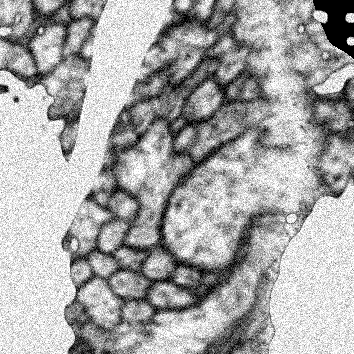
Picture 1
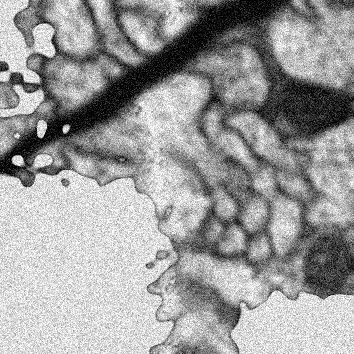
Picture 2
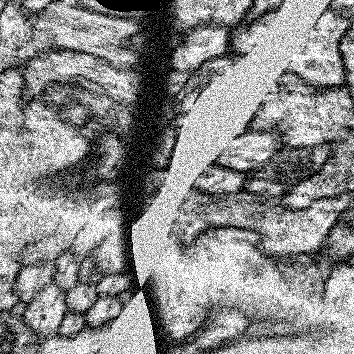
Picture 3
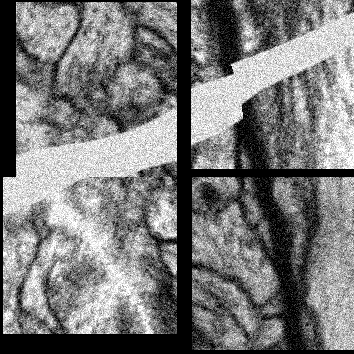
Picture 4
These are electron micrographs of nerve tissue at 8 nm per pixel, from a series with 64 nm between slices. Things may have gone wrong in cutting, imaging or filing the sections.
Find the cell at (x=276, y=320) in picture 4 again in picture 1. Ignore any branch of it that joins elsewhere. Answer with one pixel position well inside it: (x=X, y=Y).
(x=103, y=265)

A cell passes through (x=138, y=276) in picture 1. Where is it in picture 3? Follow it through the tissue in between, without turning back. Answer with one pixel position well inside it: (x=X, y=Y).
(x=80, y=299)

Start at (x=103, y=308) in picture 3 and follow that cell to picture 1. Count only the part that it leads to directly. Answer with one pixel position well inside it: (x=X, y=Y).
(x=167, y=296)

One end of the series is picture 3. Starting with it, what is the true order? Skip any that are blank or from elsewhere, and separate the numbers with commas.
3, 4, 2, 1

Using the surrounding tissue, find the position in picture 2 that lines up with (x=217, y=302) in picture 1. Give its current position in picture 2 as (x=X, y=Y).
(x=200, y=257)

